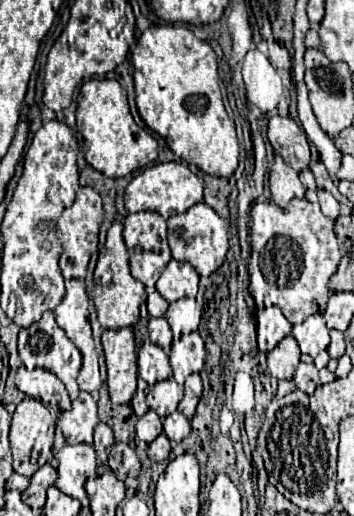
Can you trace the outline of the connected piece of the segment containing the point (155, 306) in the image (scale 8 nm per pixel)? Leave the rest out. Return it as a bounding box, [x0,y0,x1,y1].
[146,290,168,316]

